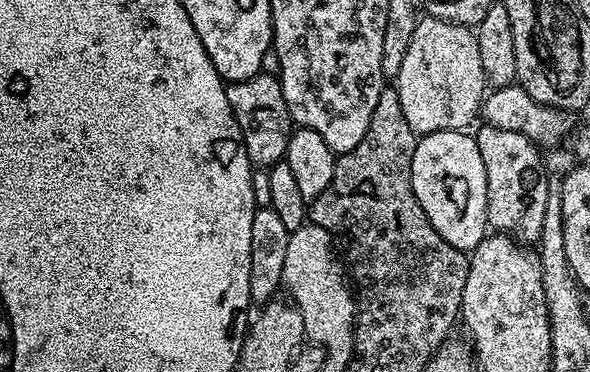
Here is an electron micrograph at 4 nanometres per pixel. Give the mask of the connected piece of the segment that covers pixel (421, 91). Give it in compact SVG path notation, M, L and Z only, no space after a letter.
M421 16L416 22L414 39L410 39L410 51L402 59L402 68L394 78L394 88L398 103L406 114L406 123L417 133L437 133L438 131L461 131L469 128L472 120L477 120L486 96L486 82L482 71L482 55L478 55L478 39L475 32L464 25L455 25L437 17Z

